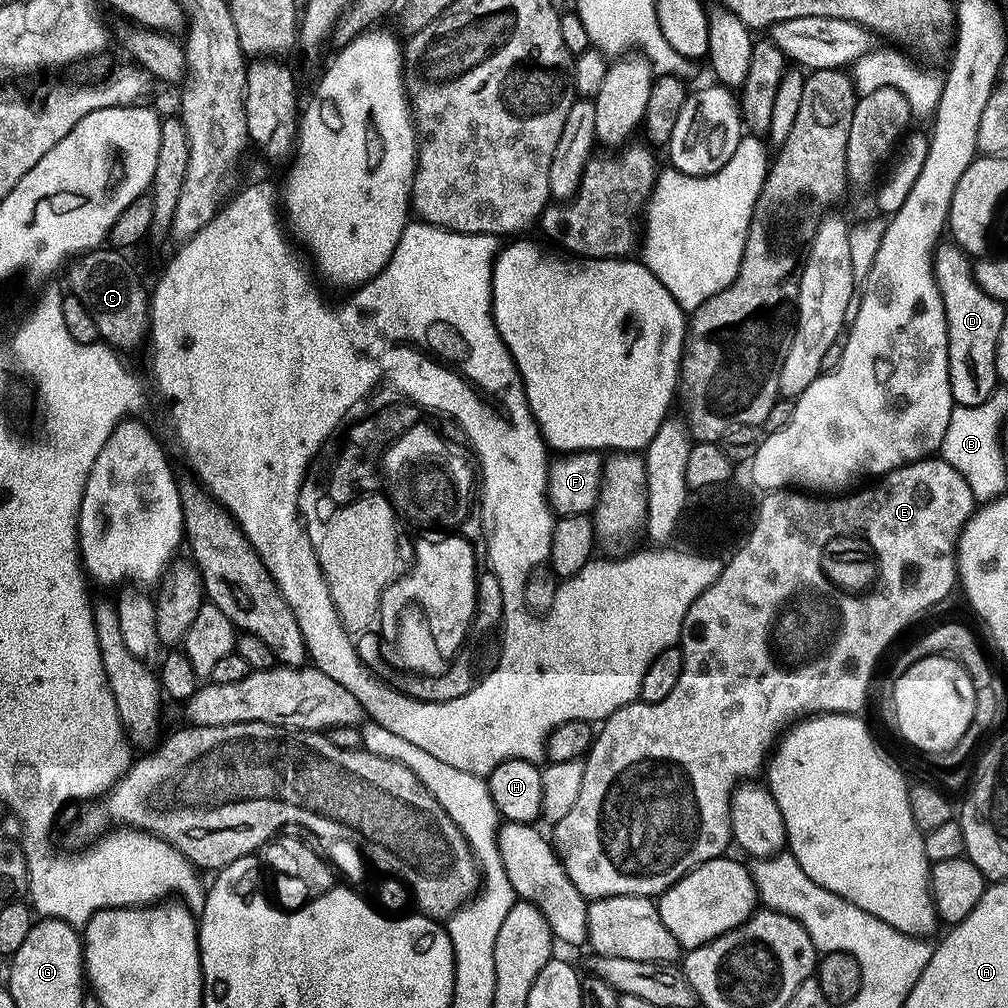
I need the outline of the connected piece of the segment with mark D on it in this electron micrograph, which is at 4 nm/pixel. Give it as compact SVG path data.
M951 242L944 243L935 249L934 271L936 284L942 294L948 327L950 394L953 405L978 406L991 398L998 387L996 347L1000 341L1002 318L1006 314L1006 308L976 284L973 279L974 264L968 253Z

